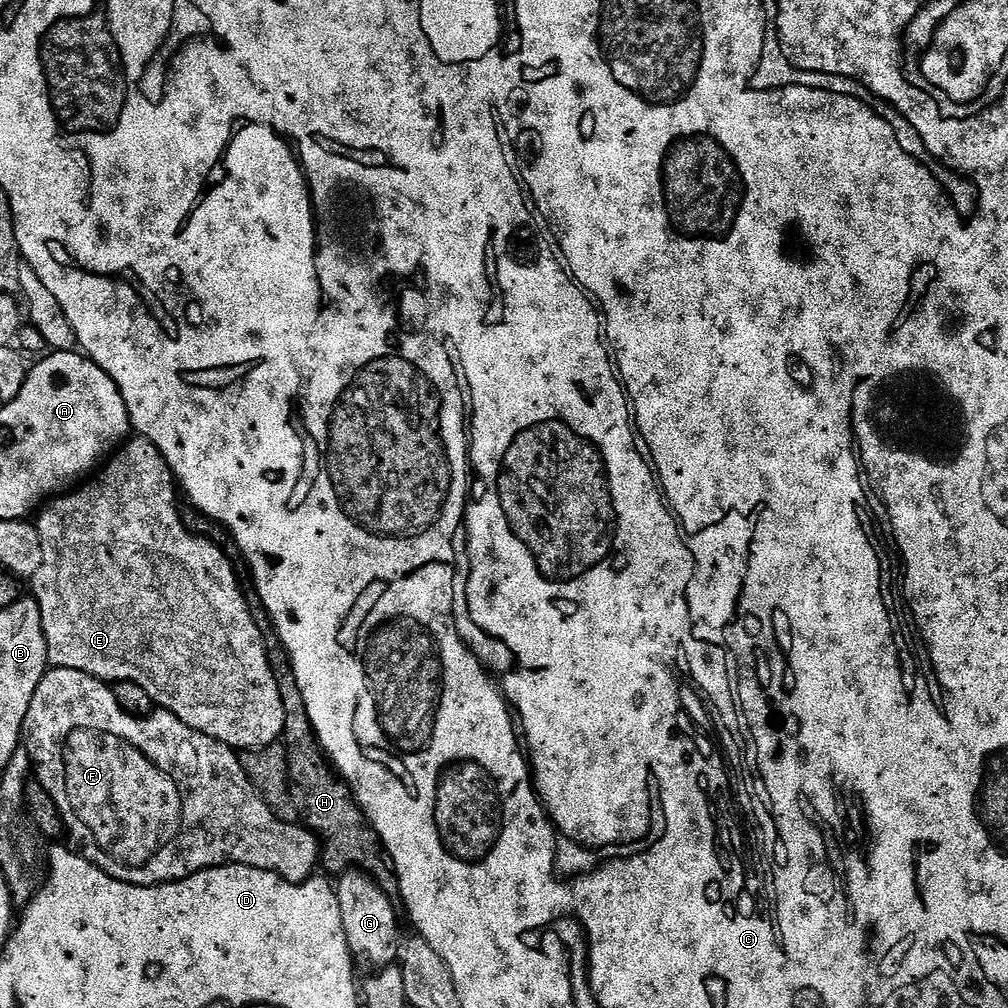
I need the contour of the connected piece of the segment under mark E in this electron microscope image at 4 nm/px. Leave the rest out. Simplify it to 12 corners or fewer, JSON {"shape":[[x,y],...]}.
{"shape":[[149,440],[43,505],[53,668],[231,748],[286,722]]}

